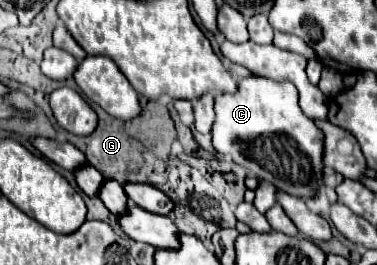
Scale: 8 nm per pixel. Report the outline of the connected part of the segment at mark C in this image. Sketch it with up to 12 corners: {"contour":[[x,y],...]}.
{"contour":[[257,74],[215,96],[217,152],[283,192],[323,188],[323,132]]}

